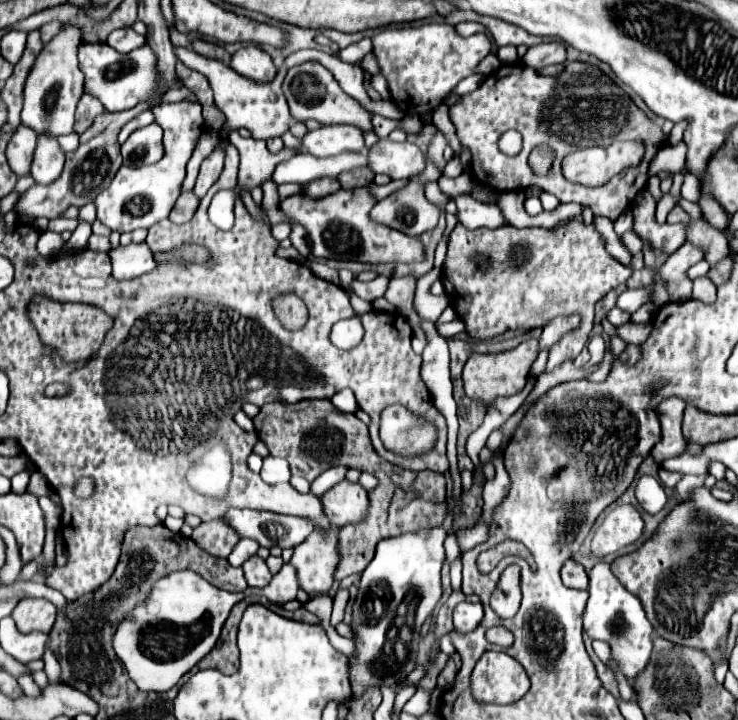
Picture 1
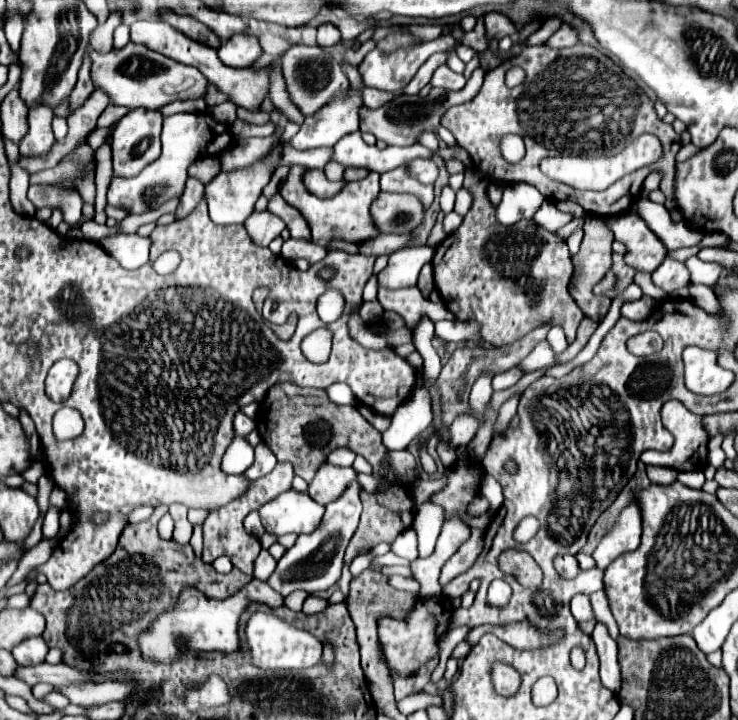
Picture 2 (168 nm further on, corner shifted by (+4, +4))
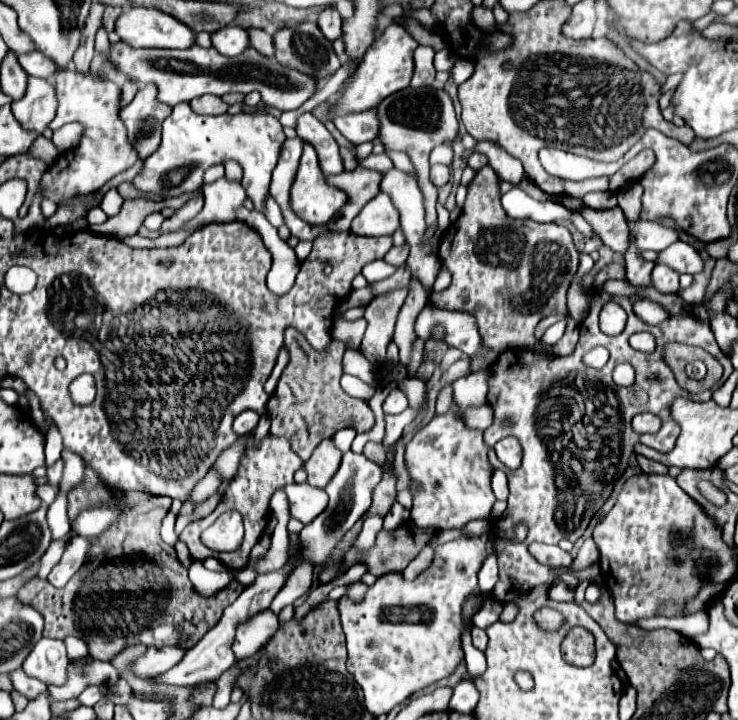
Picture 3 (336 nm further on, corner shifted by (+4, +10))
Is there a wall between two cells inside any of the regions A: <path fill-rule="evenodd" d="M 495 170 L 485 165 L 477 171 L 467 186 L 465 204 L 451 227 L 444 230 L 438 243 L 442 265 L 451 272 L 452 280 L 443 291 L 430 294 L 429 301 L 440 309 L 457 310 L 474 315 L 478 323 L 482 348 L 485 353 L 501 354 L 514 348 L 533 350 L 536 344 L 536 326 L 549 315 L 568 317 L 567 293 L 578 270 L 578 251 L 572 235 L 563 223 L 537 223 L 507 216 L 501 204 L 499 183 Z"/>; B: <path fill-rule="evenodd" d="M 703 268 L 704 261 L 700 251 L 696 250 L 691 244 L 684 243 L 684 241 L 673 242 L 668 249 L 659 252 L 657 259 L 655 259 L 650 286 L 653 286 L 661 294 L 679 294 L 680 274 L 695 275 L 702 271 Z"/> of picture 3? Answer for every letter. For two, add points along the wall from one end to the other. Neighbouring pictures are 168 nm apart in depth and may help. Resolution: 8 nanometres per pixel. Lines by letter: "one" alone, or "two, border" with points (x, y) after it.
A: one
B: two, border (654, 266), (664, 264), (679, 274)

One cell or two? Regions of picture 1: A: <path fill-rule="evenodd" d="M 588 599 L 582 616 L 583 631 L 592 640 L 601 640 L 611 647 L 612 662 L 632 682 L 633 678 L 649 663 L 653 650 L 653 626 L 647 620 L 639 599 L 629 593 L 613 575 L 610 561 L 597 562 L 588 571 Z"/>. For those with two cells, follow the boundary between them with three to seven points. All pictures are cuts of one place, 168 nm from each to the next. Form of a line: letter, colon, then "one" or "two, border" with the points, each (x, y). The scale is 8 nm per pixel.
A: one

